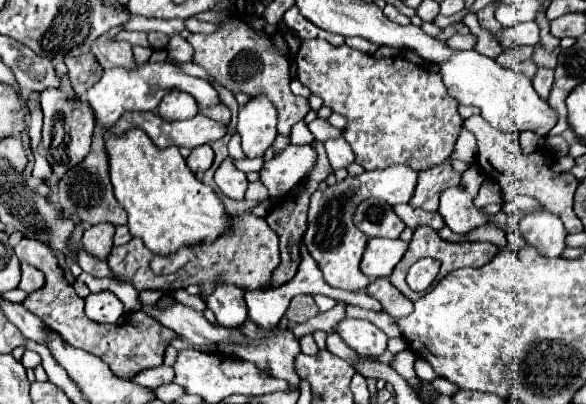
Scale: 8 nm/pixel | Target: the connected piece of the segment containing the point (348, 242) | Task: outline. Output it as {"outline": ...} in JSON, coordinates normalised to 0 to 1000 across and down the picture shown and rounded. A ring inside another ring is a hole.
{"outline":[[[660,411],[657,421],[619,426],[606,441],[592,436],[585,450],[575,450],[572,460],[561,460],[551,475],[541,470],[534,480],[527,510],[527,564],[517,584],[517,599],[548,663],[558,703],[585,718],[623,718],[630,708],[630,688],[613,668],[613,649],[626,609],[626,584],[602,559],[602,525],[609,505],[626,495],[630,485],[650,490],[667,510],[698,500],[712,460],[712,436],[715,426],[701,421],[698,411]]]}

